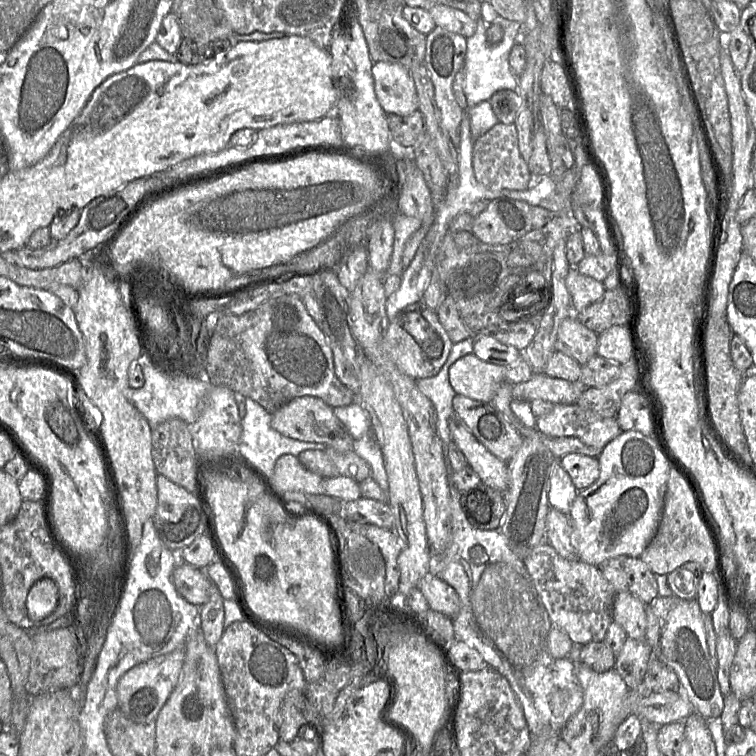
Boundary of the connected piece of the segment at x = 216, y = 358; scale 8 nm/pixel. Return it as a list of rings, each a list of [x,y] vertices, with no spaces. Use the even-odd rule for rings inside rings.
[[[283,294],[272,297],[270,300],[261,304],[257,308],[243,314],[225,314],[221,315],[216,322],[216,326],[208,341],[206,348],[206,359],[204,360],[204,376],[212,384],[216,386],[225,386],[233,392],[239,392],[244,397],[250,397],[260,404],[269,413],[276,412],[283,405],[301,396],[314,396],[321,399],[332,408],[348,406],[356,401],[356,394],[345,386],[336,376],[334,358],[331,347],[320,325],[313,319],[307,311],[302,298],[296,294]]]

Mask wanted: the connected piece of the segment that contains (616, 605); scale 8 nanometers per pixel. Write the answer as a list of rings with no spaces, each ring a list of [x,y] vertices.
[[[618,592],[613,601],[613,620],[620,624],[627,636],[643,640],[646,635],[646,604],[629,592]]]

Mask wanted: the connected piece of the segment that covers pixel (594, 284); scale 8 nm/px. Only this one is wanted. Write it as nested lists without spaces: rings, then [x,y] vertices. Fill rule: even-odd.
[[[576,268],[569,270],[566,287],[571,297],[572,314],[579,313],[598,301],[606,291],[603,282],[582,275]]]

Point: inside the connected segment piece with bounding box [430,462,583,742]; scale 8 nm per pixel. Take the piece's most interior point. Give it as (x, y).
(501, 615)

